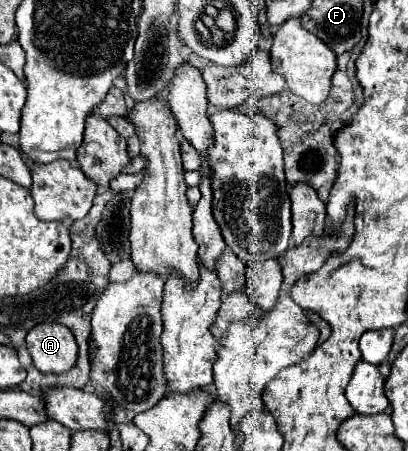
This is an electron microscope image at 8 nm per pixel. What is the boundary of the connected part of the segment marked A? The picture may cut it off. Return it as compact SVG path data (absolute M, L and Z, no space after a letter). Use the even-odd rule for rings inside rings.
M40 323L26 335L26 347L34 365L44 373L70 371L78 359L72 331L62 323Z

